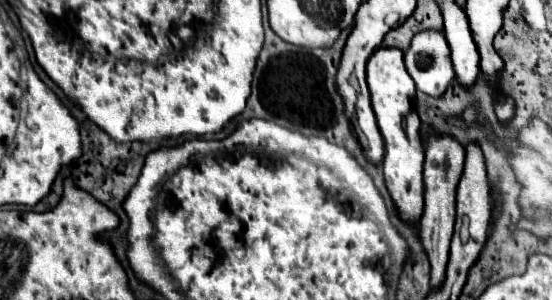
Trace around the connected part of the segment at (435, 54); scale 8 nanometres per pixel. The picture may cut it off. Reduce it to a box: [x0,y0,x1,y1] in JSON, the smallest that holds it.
[404,31,454,97]

